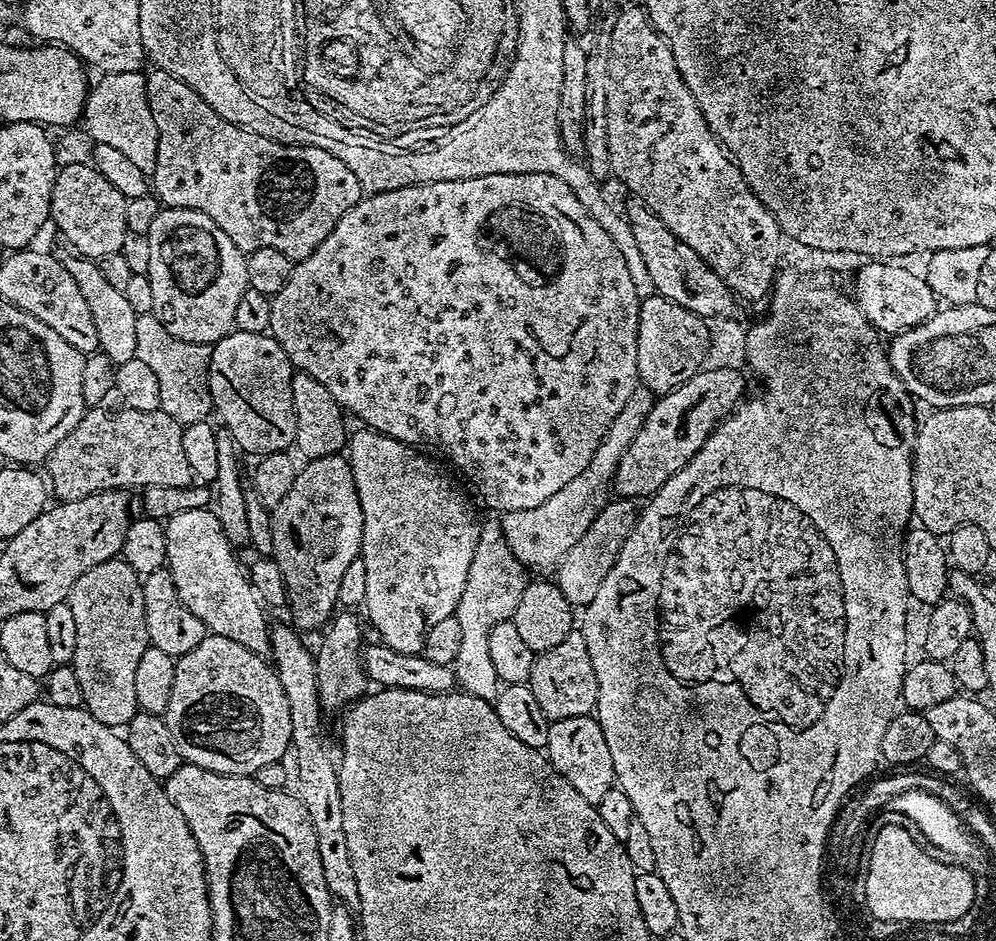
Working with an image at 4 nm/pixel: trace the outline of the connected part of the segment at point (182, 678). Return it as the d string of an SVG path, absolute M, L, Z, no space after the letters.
M205 635L194 650L177 659L174 690L163 717L166 726L170 726L170 734L174 734L181 757L189 764L218 774L255 776L262 766L281 762L290 752L290 702L286 702L286 690L282 690L276 669L265 657L246 650L246 646L238 646L238 642L230 642L230 638Z

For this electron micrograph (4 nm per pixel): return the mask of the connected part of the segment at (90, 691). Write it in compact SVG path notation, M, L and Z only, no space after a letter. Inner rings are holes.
M123 558L107 560L82 574L74 582L67 604L74 610L78 646L74 646L72 669L82 686L84 708L106 726L120 730L137 712L134 673L142 654L149 648L144 585Z

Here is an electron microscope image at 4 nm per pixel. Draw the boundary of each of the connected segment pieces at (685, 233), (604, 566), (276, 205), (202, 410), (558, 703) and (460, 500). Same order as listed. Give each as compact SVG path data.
M621 7L618 14L618 22L615 23L609 72L610 88L607 91L607 129L609 130L609 156L612 163L611 175L615 178L617 176L629 188L627 191L631 195L636 196L658 218L662 218L662 222L673 231L678 239L690 246L692 250L696 250L705 263L716 272L718 278L722 278L722 282L726 282L726 286L741 301L760 299L763 301L771 293L772 286L776 282L776 273L781 267L780 240L782 241L782 233L780 223L777 222L776 215L756 196L755 190L749 184L749 180L744 176L740 167L736 165L736 161L732 159L728 149L721 144L720 139L710 130L710 126L706 122L706 118L690 86L682 78L682 74L676 65L672 47L668 45L667 38L652 24L652 19L649 18L643 7Z
M612 498L604 505L604 508L590 522L590 530L566 550L566 554L560 559L560 563L554 569L554 583L560 587L565 598L573 606L583 606L594 602L594 594L598 594L602 587L602 581L606 579L606 574L610 574L610 566L618 558L626 538L632 533L632 527L636 524L638 515L637 501L632 498Z
M153 67L151 71L144 81L146 102L150 102L154 126L158 126L158 162L150 174L150 188L163 207L189 208L206 214L246 254L269 248L299 262L310 258L322 246L326 234L338 226L338 218L361 200L358 178L334 154L326 154L318 146L279 144L234 122L226 122L186 82L161 68Z
M152 313L136 317L136 356L157 375L161 387L160 409L182 426L207 419L213 411L209 394L208 372L211 347L207 344L183 342L175 338Z
M573 630L566 634L566 638L562 638L562 642L558 642L558 646L539 653L534 666L530 666L527 685L549 721L593 715L598 702L598 678L594 678L590 650L586 650L586 638L582 633Z
M367 426L361 427L359 430L361 432L353 431L348 437L346 459L354 474L354 486L358 490L358 498L364 515L364 529L362 530L359 555L359 559L366 562L366 598L362 608L363 611L368 611L368 620L376 627L376 632L380 635L377 637L382 643L394 650L398 650L402 654L418 656L424 650L426 630L430 626L434 626L441 618L456 615L458 598L462 598L462 590L466 590L466 578L470 574L470 562L474 558L474 546L478 546L478 534L480 533L482 520L481 517L476 517L476 508L472 505L471 498L456 485L457 477L439 459L436 459L437 461L431 460L430 457L423 456L420 453L423 451L419 447L404 444L401 440L395 440L381 432L373 432Z

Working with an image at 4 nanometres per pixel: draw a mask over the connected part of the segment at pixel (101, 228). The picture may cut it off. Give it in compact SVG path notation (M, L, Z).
M91 163L84 165L66 165L56 174L54 190L52 191L51 223L56 223L58 231L64 235L64 240L72 244L77 257L99 261L106 254L120 251L122 242L126 242L126 206L128 199Z

